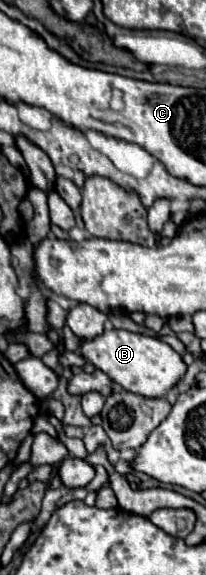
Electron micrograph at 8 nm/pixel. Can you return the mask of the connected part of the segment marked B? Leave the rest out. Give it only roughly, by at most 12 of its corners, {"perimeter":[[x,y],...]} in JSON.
{"perimeter":[[120,329],[82,339],[116,385],[166,397],[186,375],[168,343]]}

